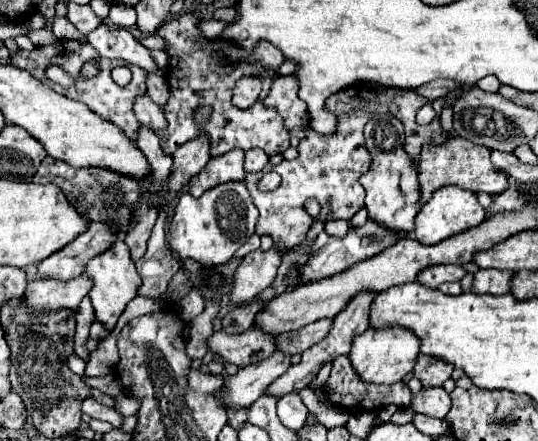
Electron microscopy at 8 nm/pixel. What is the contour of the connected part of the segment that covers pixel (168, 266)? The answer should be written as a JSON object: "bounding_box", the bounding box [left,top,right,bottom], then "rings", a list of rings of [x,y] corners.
{"bounding_box":[136,209,180,299],"rings":[[[162,209],[156,227],[152,231],[152,237],[148,241],[148,251],[142,259],[136,261],[136,269],[138,275],[142,277],[142,285],[138,289],[140,295],[154,297],[154,299],[158,299],[166,291],[170,279],[180,269],[176,257],[172,255],[166,243],[166,215]]]}

